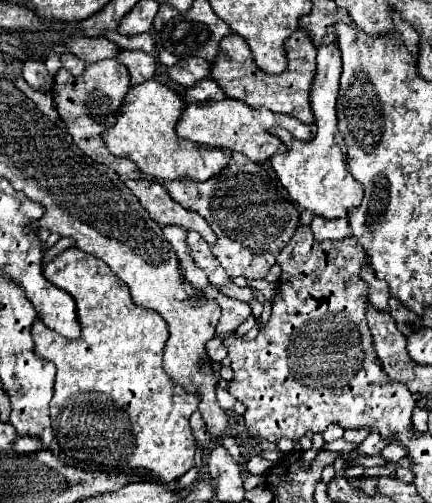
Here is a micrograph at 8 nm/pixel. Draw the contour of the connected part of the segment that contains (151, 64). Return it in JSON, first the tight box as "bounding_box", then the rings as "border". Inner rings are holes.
{"bounding_box":[117,49,157,85],"border":[[[123,49],[123,51],[119,51],[117,59],[119,59],[119,63],[123,63],[129,69],[133,85],[143,83],[147,79],[153,79],[153,75],[155,75],[157,63],[155,63],[153,55],[147,55],[143,51],[127,51],[127,49]]]}

